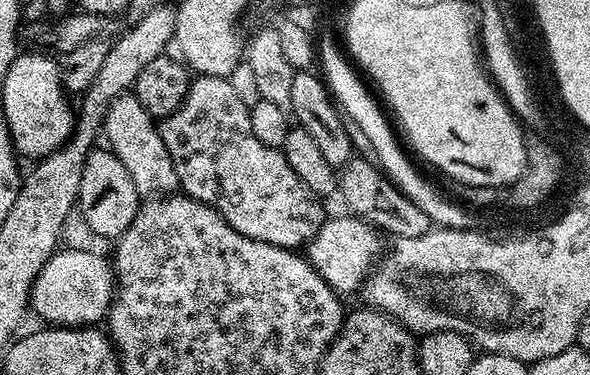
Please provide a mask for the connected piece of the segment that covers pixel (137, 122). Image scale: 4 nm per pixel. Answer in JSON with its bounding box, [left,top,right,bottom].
[102,93,177,193]

